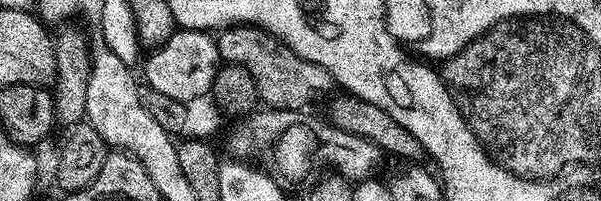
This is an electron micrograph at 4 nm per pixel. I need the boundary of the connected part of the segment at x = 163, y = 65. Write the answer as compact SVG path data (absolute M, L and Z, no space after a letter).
M178 29L172 37L168 37L163 47L151 50L149 55L145 82L152 89L160 89L160 93L165 93L167 97L176 97L176 101L184 104L189 104L190 99L211 94L211 87L220 68L218 44L213 34Z

